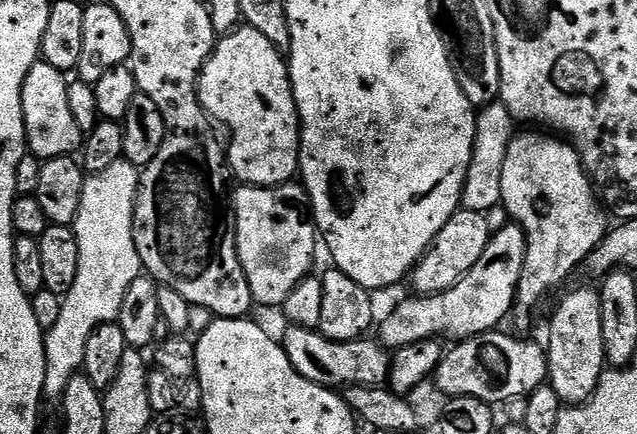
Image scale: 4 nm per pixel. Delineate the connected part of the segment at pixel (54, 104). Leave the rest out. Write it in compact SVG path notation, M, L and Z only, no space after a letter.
M40 61L30 69L23 81L23 121L27 151L42 161L64 155L72 156L82 146L83 132L79 125L75 125L71 104L67 102L69 84L66 72Z

